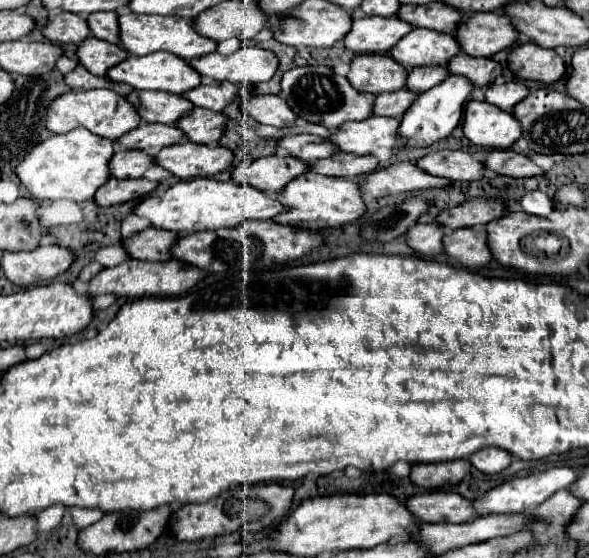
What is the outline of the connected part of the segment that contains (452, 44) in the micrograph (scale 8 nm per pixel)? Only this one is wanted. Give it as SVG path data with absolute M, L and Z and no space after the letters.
M415 28L393 46L391 56L407 70L411 70L421 64L447 64L449 58L459 52L461 48L453 34Z

